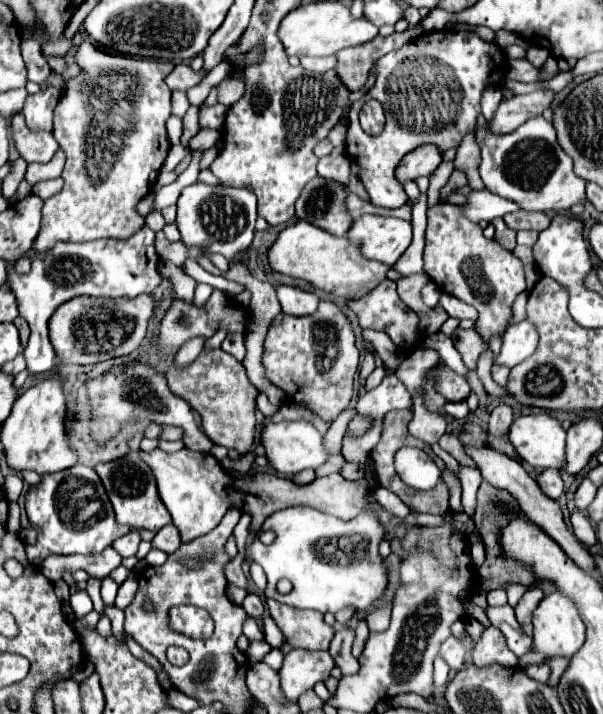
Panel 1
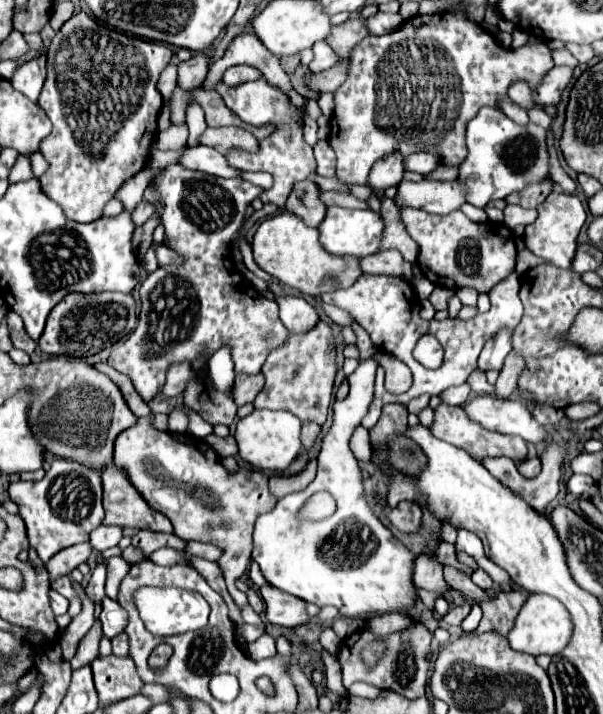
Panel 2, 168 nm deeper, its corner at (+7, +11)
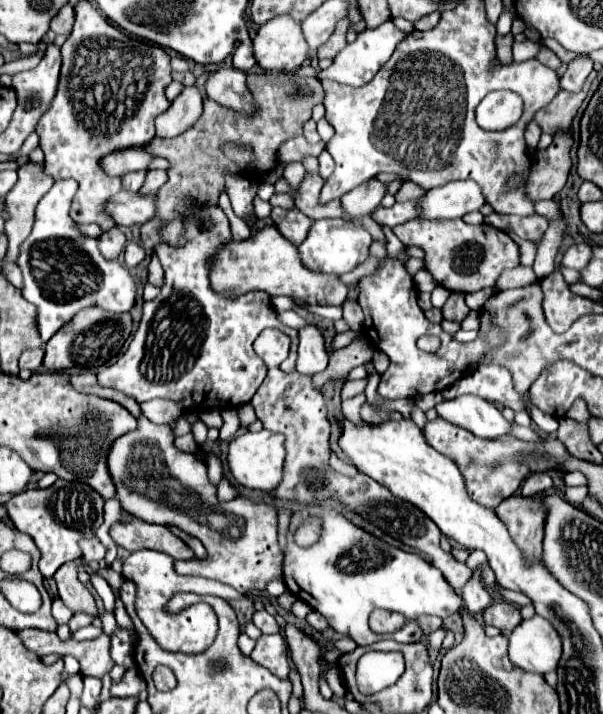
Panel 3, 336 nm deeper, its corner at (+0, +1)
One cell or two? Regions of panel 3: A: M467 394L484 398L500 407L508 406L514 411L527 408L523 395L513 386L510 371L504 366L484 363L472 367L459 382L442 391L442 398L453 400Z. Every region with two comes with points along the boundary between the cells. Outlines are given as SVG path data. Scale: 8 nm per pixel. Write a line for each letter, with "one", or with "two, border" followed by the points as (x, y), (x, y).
A: one

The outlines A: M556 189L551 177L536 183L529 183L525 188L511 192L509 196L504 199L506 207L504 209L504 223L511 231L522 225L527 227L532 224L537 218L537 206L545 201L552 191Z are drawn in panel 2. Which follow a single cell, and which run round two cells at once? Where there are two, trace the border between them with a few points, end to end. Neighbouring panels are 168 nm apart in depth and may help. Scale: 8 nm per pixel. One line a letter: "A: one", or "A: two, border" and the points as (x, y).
A: two, border (508, 203), (519, 203), (525, 207), (533, 207), (535, 209)

